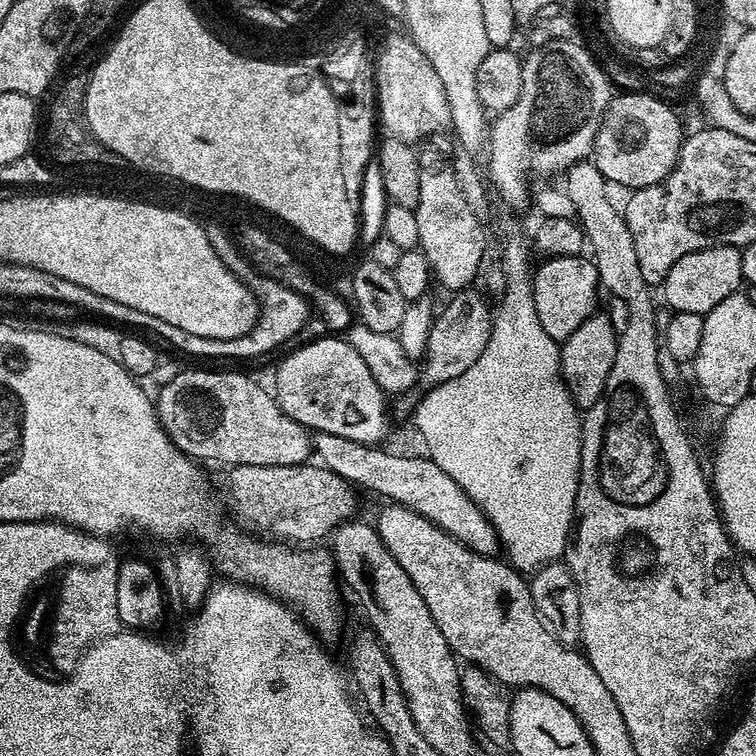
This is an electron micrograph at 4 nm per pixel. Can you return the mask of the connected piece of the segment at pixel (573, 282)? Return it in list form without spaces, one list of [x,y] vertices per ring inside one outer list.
[[[583,255],[549,256],[539,262],[541,263],[540,269],[538,266],[532,273],[534,310],[538,310],[538,322],[542,322],[542,330],[546,330],[546,334],[550,334],[550,338],[563,342],[566,338],[570,338],[570,334],[574,334],[574,330],[578,330],[578,326],[582,326],[582,322],[586,322],[588,316],[597,311],[596,292],[598,293],[600,288],[600,275],[591,259],[585,258]]]

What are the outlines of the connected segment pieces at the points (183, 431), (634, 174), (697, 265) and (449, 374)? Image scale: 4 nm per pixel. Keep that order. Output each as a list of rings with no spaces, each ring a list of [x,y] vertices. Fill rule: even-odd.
[[[185,367],[176,378],[158,388],[154,403],[156,417],[176,448],[197,462],[209,460],[223,466],[294,466],[309,463],[313,455],[309,429],[290,419],[269,389],[267,392],[258,381],[240,372],[207,372],[204,368]]]
[[[644,90],[628,92],[625,96],[613,95],[598,126],[598,134],[594,138],[590,157],[609,185],[621,184],[622,187],[628,188],[627,190],[635,190],[662,182],[672,173],[672,167],[680,157],[682,135],[680,136],[680,120],[676,117],[675,110],[668,104],[671,103],[667,99],[653,96]]]
[[[719,244],[694,250],[690,254],[682,254],[682,258],[678,258],[674,266],[670,266],[662,291],[664,300],[672,312],[703,316],[705,312],[714,310],[714,306],[722,302],[722,298],[730,298],[741,291],[743,280],[741,249],[735,248],[732,244]]]
[[[461,290],[451,297],[452,301],[443,309],[439,309],[438,315],[434,321],[435,326],[430,330],[430,338],[428,345],[422,357],[422,380],[425,385],[435,386],[442,382],[450,382],[450,378],[458,378],[458,374],[462,374],[470,366],[474,366],[474,362],[478,362],[478,354],[482,354],[482,350],[486,350],[486,342],[490,338],[490,330],[492,329],[492,313],[493,309],[488,308],[488,304],[473,290]]]

